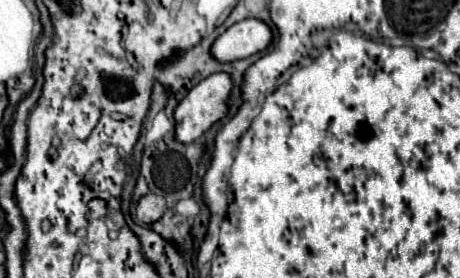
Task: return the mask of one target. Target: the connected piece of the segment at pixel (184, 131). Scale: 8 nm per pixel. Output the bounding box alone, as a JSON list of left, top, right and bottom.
[174,72,232,144]

